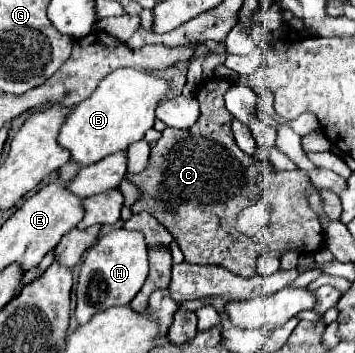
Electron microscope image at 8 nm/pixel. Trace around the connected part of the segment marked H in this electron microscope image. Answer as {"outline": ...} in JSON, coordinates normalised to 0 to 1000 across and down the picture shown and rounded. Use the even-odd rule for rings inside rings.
{"outline":[[[321,646],[242,714],[220,816],[214,816],[214,907],[220,918],[242,918],[270,884],[299,878],[321,861],[361,861],[394,827],[406,793],[417,782],[417,697],[406,686],[400,657]]]}

